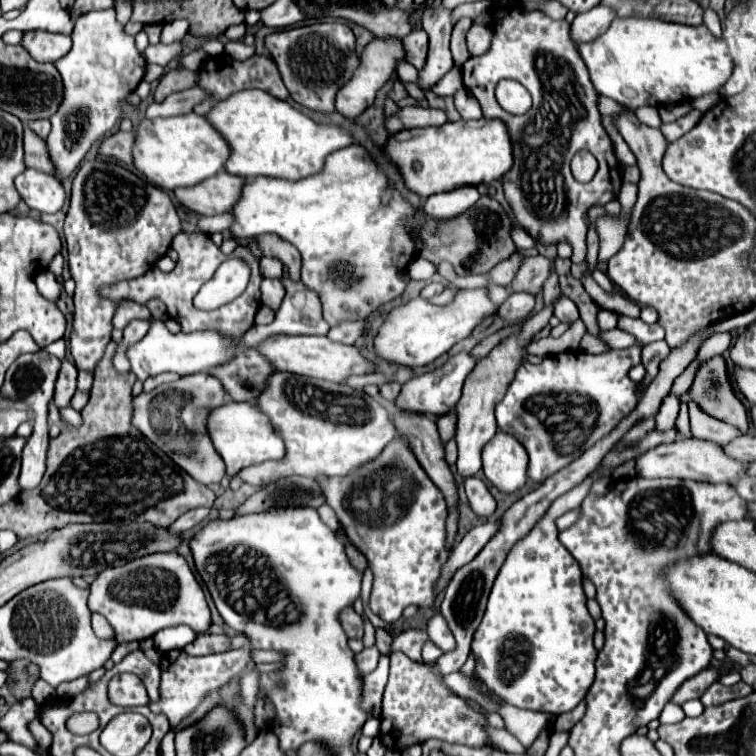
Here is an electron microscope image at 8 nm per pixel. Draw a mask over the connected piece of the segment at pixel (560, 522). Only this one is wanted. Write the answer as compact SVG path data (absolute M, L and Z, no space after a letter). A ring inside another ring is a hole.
M581 507L571 509L571 513L563 513L563 515L557 519L557 529L559 529L559 531L567 529L569 525L573 525L573 521L577 521L579 515L581 515Z

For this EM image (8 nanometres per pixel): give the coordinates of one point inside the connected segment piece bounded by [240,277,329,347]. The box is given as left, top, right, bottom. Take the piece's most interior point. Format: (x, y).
(300, 313)

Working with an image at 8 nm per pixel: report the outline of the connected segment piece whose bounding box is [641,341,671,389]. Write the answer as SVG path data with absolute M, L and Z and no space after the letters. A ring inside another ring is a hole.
M653 341L643 347L643 365L647 369L647 377L641 381L641 389L645 389L649 385L649 381L657 375L657 367L669 355L669 351L671 349L665 341Z

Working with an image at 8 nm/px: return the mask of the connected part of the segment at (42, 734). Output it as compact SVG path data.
M33 719L33 721L29 723L29 731L31 731L31 733L33 733L33 737L37 739L37 743L39 743L41 751L43 751L43 753L47 753L47 751L49 751L49 745L51 745L51 733L41 725L41 721L39 721L39 719Z

